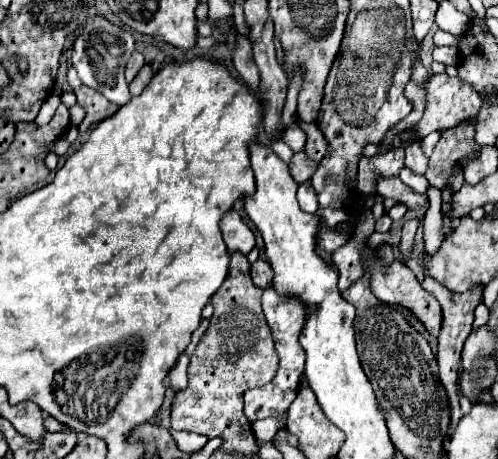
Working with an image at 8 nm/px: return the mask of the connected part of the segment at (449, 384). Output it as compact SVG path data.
M428 274L424 276L422 282L424 290L430 292L442 306L442 328L438 334L438 366L440 366L440 380L450 396L450 410L452 410L452 428L456 428L458 418L460 418L460 406L458 406L458 396L456 396L456 382L458 382L458 362L460 362L460 352L464 346L464 340L468 338L468 334L472 332L472 320L474 320L474 308L476 304L482 302L482 284L476 284L472 290L468 292L455 293L440 286L438 282L432 282L432 278L428 278Z

